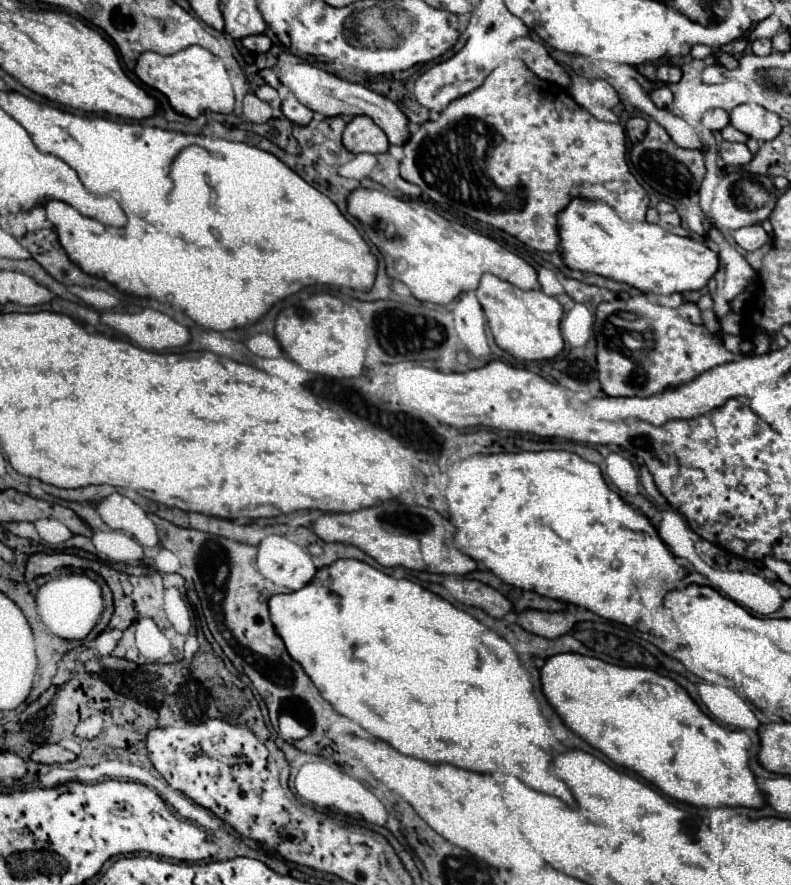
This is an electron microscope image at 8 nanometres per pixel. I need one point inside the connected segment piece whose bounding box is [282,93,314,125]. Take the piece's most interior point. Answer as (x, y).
(292, 108)

